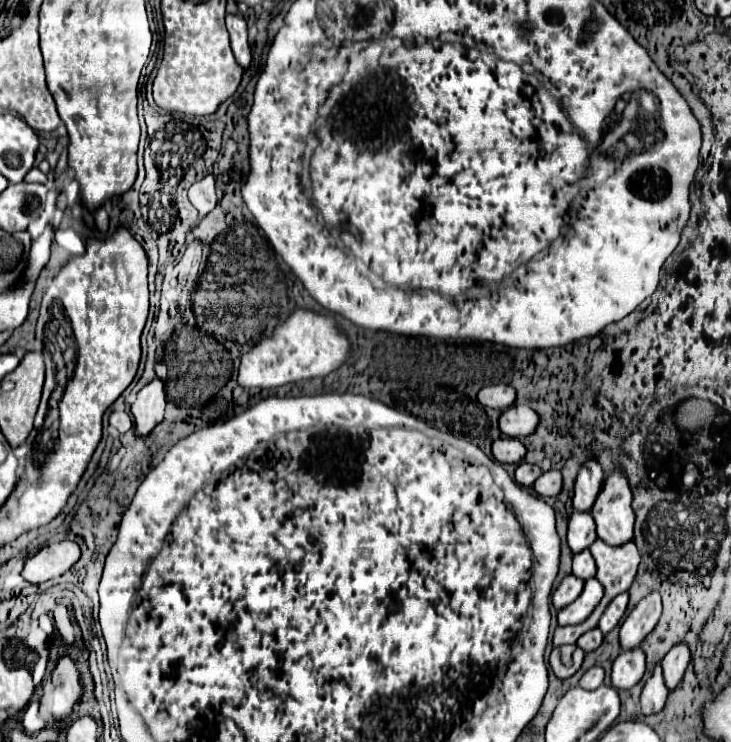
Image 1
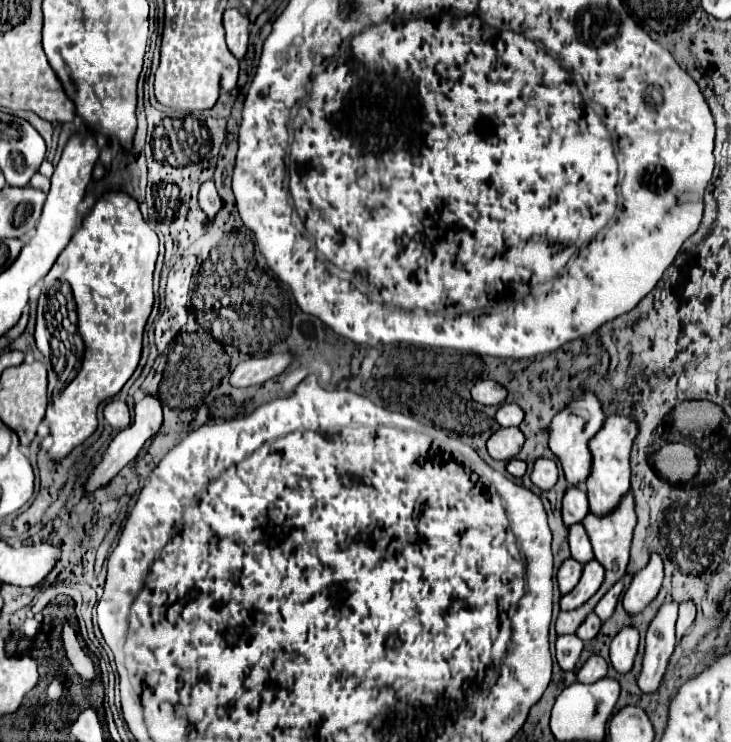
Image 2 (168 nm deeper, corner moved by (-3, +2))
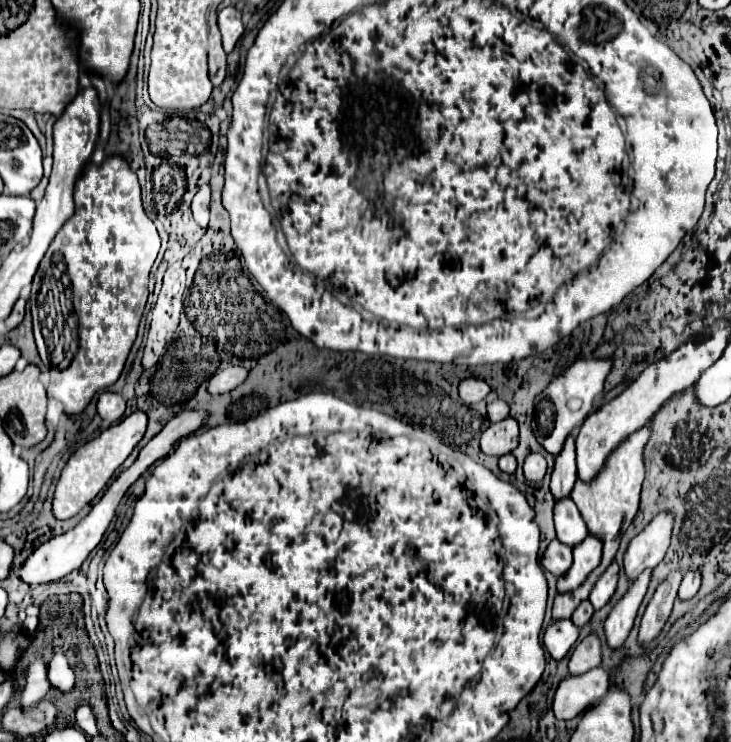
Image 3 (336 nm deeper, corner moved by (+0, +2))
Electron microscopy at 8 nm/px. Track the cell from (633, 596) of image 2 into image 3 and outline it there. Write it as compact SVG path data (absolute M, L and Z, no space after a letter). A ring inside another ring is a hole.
M659 513L633 541L625 553L625 575L633 583L645 569L657 567L669 547L673 517L671 513Z

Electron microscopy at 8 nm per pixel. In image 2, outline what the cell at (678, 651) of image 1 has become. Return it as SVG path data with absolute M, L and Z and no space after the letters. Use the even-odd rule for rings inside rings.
M682 601L680 611L678 611L678 621L676 621L676 639L680 641L692 627L696 615L696 605L692 601Z

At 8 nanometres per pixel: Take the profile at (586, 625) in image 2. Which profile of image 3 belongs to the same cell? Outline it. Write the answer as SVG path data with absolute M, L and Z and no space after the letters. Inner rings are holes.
M583 601L583 603L575 609L571 621L573 621L577 627L583 627L583 625L591 619L591 615L593 615L593 607L589 605L589 601Z

